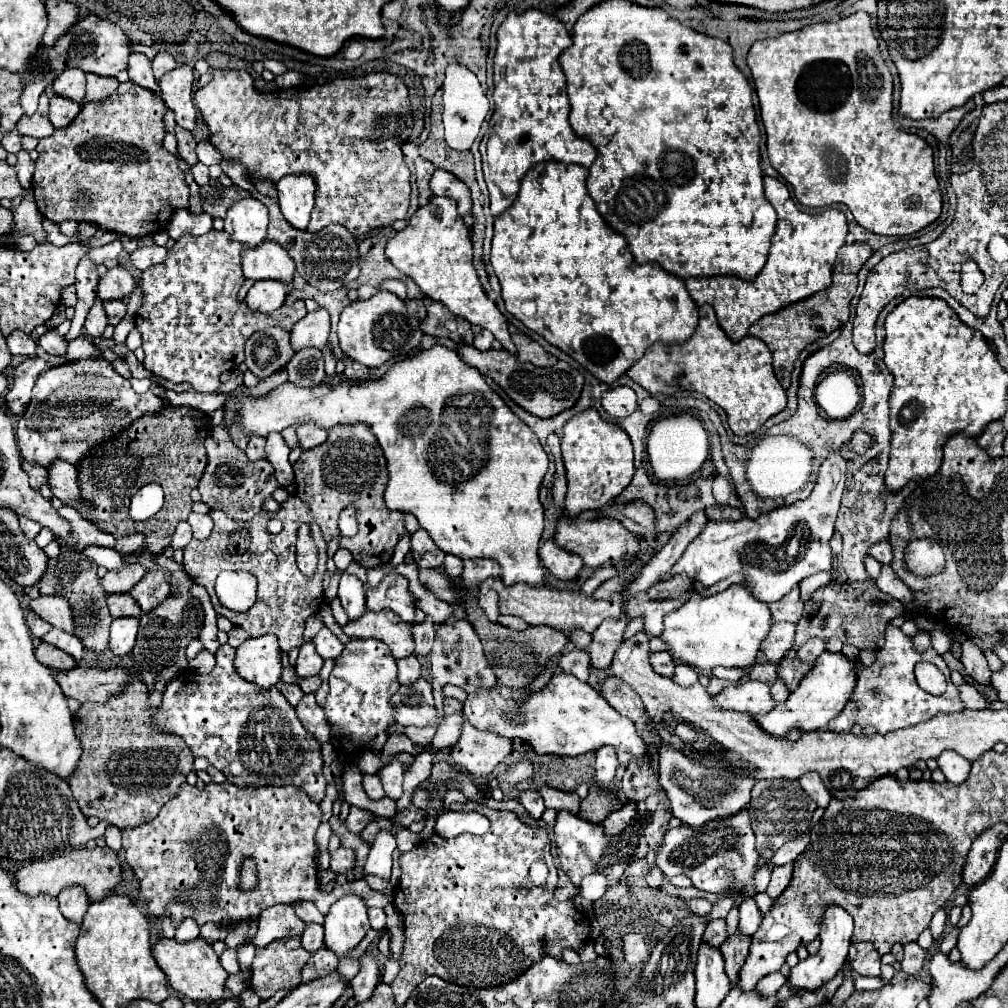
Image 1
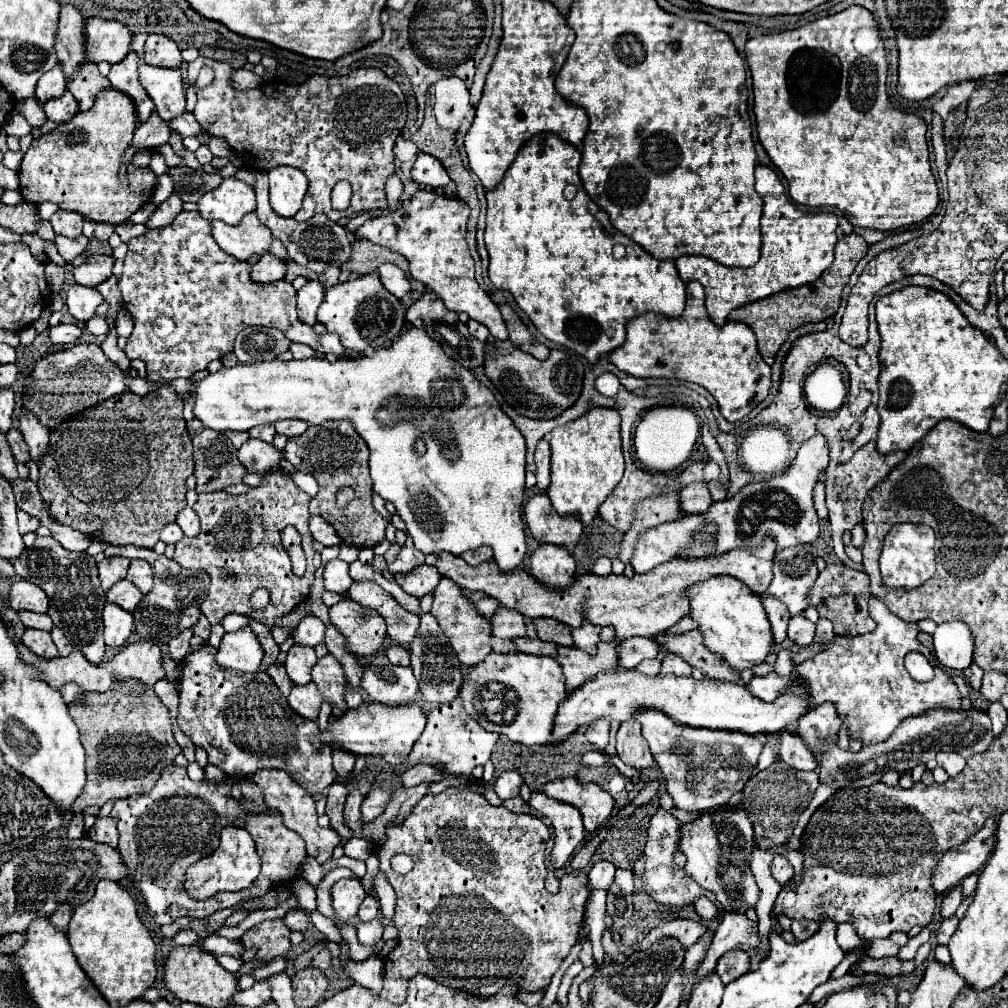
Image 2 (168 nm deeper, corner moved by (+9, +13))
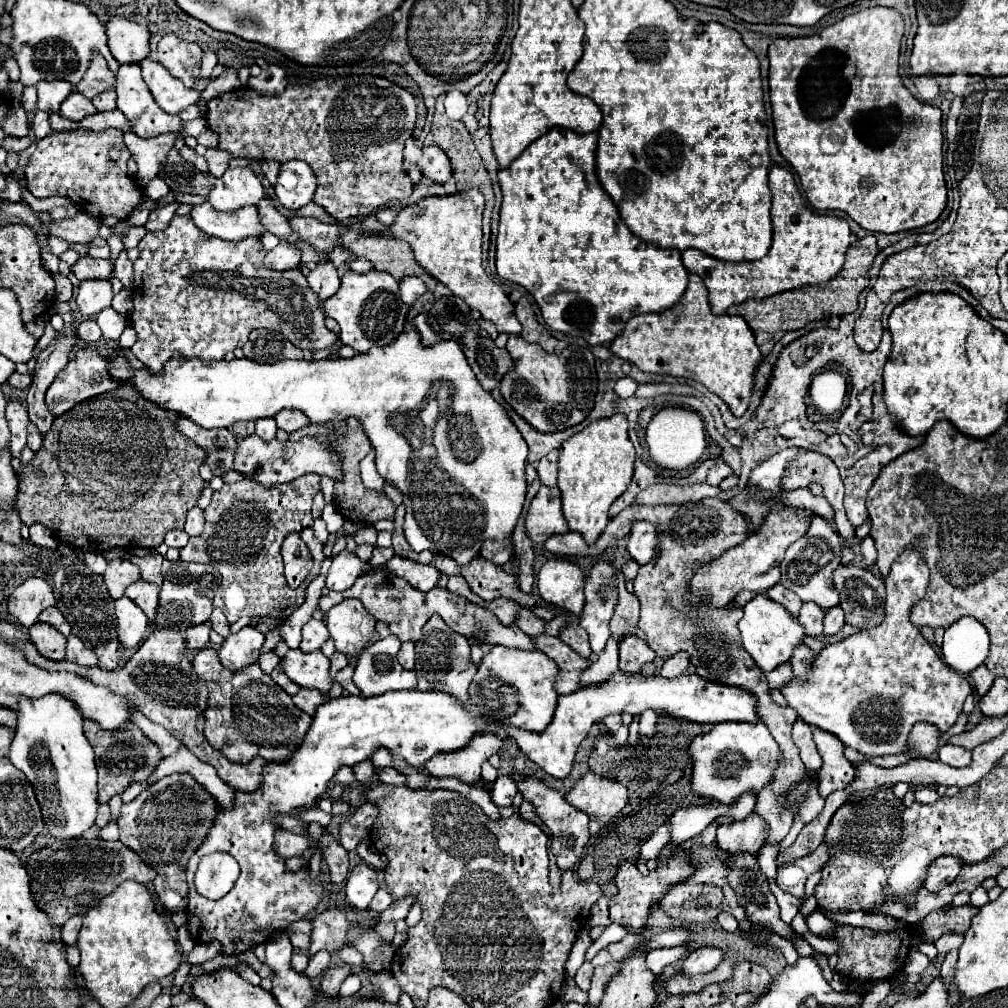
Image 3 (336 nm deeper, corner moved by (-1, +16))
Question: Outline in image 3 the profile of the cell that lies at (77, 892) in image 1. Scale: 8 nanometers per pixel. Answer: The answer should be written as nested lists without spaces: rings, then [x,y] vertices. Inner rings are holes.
[[[73,916],[71,920],[67,920],[67,924],[63,924],[61,928],[61,940],[67,946],[73,946],[77,942],[77,934],[81,928],[81,916]]]

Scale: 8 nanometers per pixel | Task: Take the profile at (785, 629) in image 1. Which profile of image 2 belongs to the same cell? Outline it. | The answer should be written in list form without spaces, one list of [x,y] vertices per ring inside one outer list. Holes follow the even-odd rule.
[[[763,595],[763,605],[765,605],[769,621],[771,621],[775,643],[781,643],[787,637],[787,623],[789,623],[789,617],[791,617],[789,609],[779,599],[773,599],[769,595]]]

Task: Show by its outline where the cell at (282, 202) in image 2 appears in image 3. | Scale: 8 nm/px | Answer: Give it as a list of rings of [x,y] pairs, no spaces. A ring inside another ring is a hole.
[[[285,162],[281,164],[281,172],[275,184],[277,202],[287,210],[297,210],[313,200],[317,182],[315,172],[305,162]]]

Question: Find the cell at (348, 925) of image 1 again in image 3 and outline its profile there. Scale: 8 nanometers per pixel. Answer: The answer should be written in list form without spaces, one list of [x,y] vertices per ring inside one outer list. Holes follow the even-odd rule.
[[[357,864],[345,882],[345,896],[357,910],[367,910],[375,892],[379,890],[377,872],[367,864]]]

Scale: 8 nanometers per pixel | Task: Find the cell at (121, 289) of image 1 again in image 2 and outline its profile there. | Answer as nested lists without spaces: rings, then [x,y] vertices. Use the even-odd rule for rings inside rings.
[[[95,255],[73,269],[73,279],[75,283],[85,287],[97,287],[111,275],[111,269],[113,269],[113,259],[109,255]]]

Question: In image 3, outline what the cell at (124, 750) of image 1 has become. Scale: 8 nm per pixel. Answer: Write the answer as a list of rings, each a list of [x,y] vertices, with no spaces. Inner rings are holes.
[[[85,720],[83,732],[89,744],[95,750],[97,766],[99,766],[99,802],[109,802],[113,796],[121,794],[133,782],[145,782],[161,762],[161,750],[155,742],[151,742],[137,726],[125,726],[119,730],[103,730],[97,722]]]

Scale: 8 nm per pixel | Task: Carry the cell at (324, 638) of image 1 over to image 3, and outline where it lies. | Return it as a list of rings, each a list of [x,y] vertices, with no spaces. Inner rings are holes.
[[[311,618],[311,620],[303,626],[303,640],[301,640],[301,646],[299,646],[299,648],[301,648],[303,652],[319,650],[327,638],[329,638],[329,628],[327,628],[325,620]]]

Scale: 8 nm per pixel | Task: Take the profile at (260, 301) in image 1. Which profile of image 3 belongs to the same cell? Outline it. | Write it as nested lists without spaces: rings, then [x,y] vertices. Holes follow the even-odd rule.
[[[281,242],[277,248],[267,252],[265,256],[265,266],[273,270],[289,270],[289,268],[299,268],[301,264],[301,252],[297,246]]]

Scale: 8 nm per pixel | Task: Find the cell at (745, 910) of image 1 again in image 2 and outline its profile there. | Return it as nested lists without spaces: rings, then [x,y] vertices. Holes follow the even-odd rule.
[[[725,913],[721,917],[719,929],[713,935],[707,955],[703,957],[703,961],[699,963],[699,967],[695,971],[693,983],[697,983],[697,979],[705,979],[705,975],[709,975],[709,971],[715,971],[719,957],[739,945],[749,947],[749,949],[757,949],[761,945],[757,925],[751,919],[747,919],[745,913]]]

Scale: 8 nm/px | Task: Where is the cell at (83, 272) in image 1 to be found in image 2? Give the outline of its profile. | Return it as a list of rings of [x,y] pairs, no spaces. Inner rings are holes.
[[[57,209],[51,219],[49,219],[51,227],[55,233],[63,235],[63,237],[79,237],[81,235],[81,225],[83,225],[83,217],[79,213],[73,213],[73,211],[63,211],[63,209]]]

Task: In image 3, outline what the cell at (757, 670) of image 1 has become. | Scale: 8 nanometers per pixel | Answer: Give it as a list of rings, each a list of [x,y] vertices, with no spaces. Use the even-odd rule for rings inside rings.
[[[785,662],[785,664],[777,666],[775,670],[767,672],[765,676],[767,676],[767,680],[769,680],[769,686],[779,690],[779,688],[783,686],[783,682],[787,682],[787,680],[793,676],[793,672],[791,672],[791,664],[789,664],[789,662]]]

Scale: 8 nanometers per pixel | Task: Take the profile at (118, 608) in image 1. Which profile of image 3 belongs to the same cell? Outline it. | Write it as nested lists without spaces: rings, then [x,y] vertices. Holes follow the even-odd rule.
[[[137,580],[125,590],[125,596],[131,598],[147,614],[149,620],[155,618],[155,608],[157,608],[157,598],[159,598],[159,588],[155,584]]]

